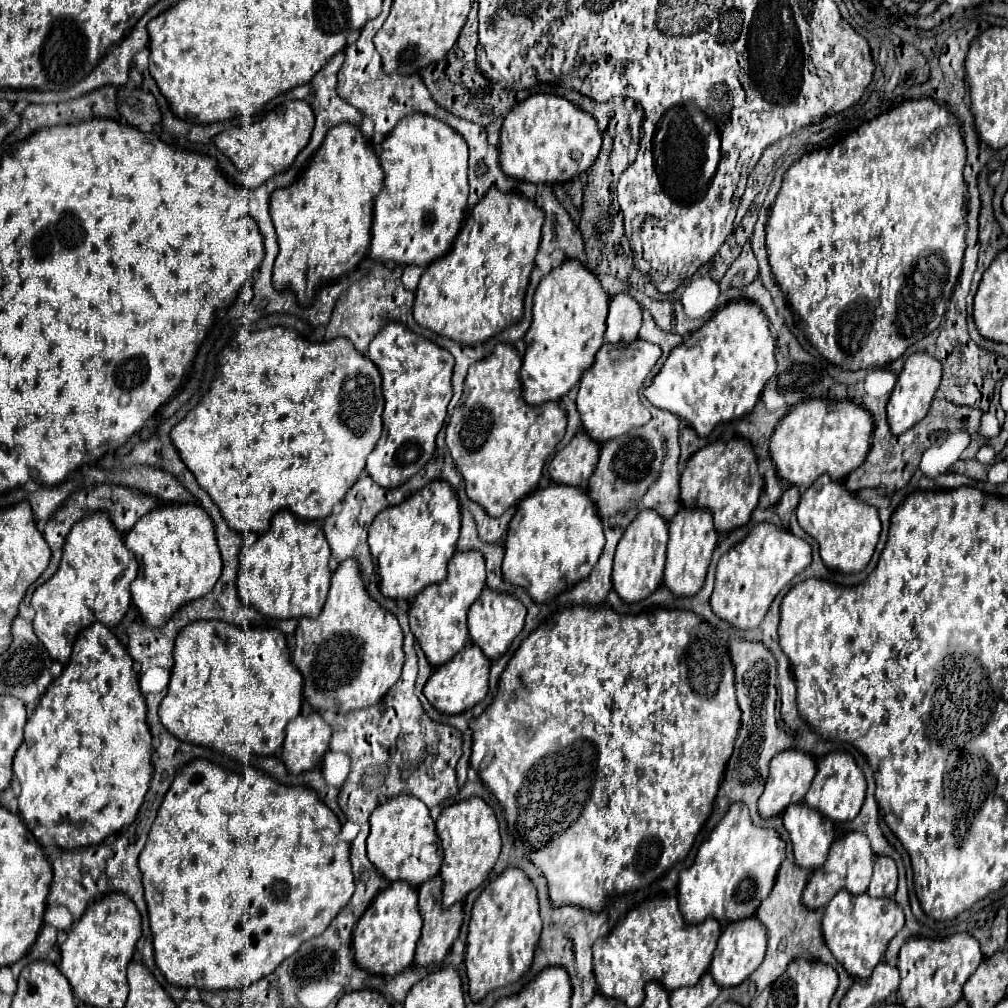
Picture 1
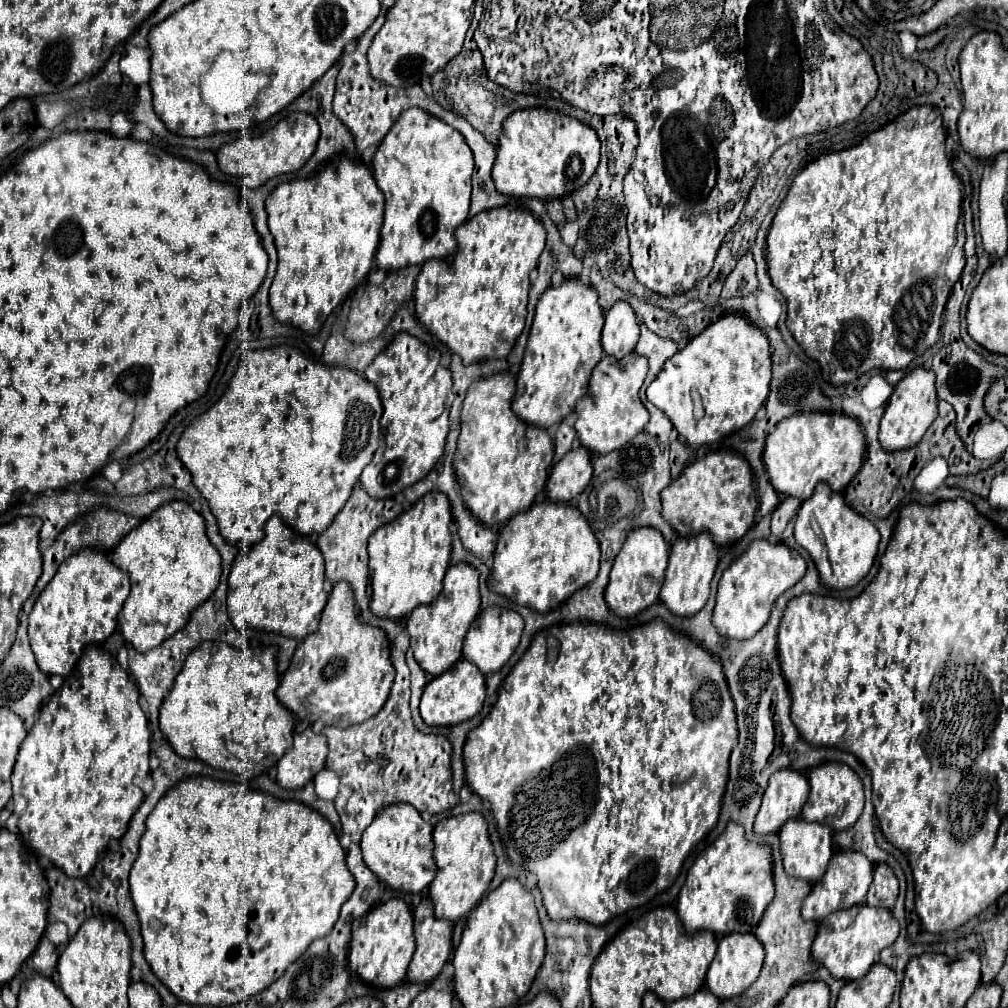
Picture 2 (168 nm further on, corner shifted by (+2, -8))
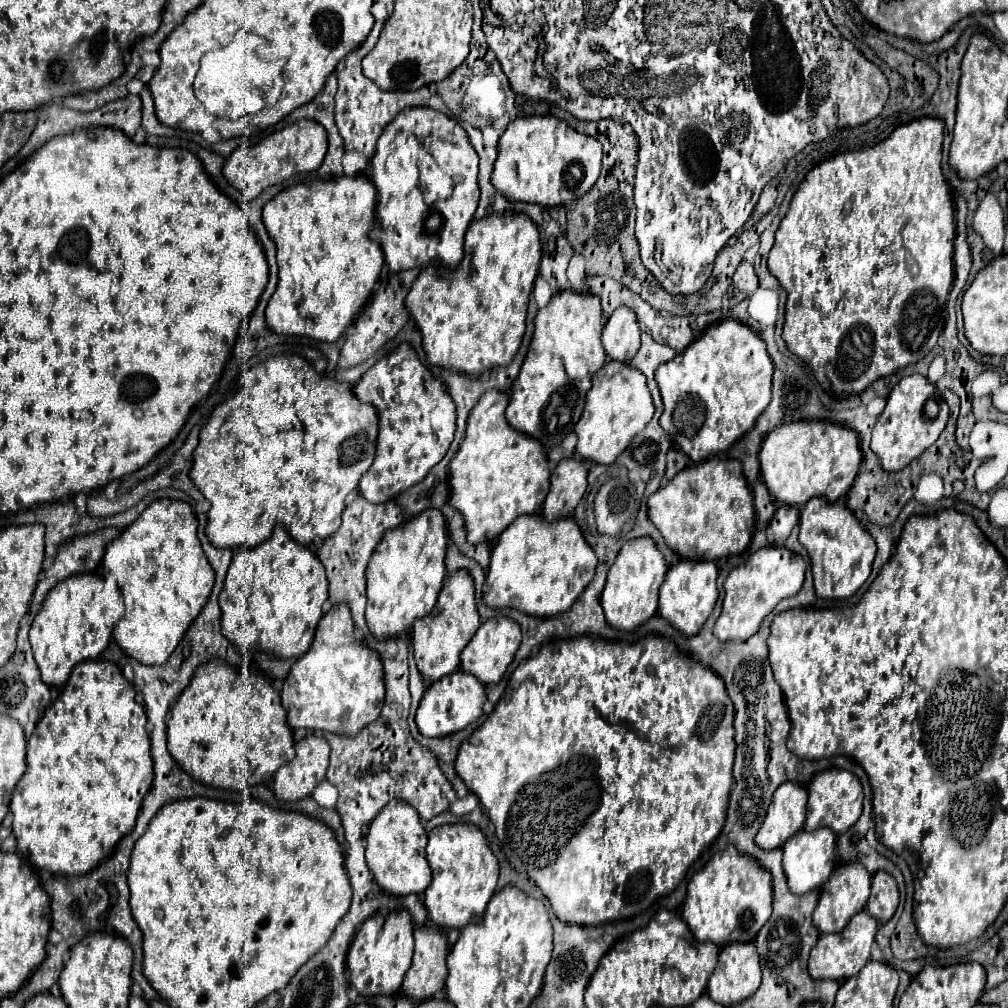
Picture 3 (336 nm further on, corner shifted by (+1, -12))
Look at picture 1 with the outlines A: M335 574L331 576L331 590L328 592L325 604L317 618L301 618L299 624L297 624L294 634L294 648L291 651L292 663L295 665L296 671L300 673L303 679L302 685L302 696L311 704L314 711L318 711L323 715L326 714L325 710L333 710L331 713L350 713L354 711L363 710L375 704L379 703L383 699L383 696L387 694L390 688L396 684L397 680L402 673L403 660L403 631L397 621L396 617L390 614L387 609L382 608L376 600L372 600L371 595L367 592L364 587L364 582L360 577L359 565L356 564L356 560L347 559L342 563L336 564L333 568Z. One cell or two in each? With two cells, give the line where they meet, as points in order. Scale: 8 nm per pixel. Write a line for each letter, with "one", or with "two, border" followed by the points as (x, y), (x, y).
A: one

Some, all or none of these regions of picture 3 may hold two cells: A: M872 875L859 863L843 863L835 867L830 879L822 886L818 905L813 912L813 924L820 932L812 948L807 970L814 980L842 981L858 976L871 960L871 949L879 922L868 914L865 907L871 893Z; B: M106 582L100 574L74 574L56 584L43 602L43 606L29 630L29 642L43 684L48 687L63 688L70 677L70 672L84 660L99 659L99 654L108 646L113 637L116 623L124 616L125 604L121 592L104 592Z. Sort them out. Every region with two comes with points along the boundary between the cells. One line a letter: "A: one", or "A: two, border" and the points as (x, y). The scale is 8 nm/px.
A: two, border (865, 909), (858, 911), (840, 931), (820, 933)
B: one

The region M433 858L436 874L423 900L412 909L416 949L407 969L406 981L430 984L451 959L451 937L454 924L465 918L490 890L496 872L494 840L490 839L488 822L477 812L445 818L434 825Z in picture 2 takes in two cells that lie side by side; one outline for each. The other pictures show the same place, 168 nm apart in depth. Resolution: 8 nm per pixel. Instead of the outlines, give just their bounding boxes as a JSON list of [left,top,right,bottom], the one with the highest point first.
[[426,812,496,924],[406,895,454,984]]

